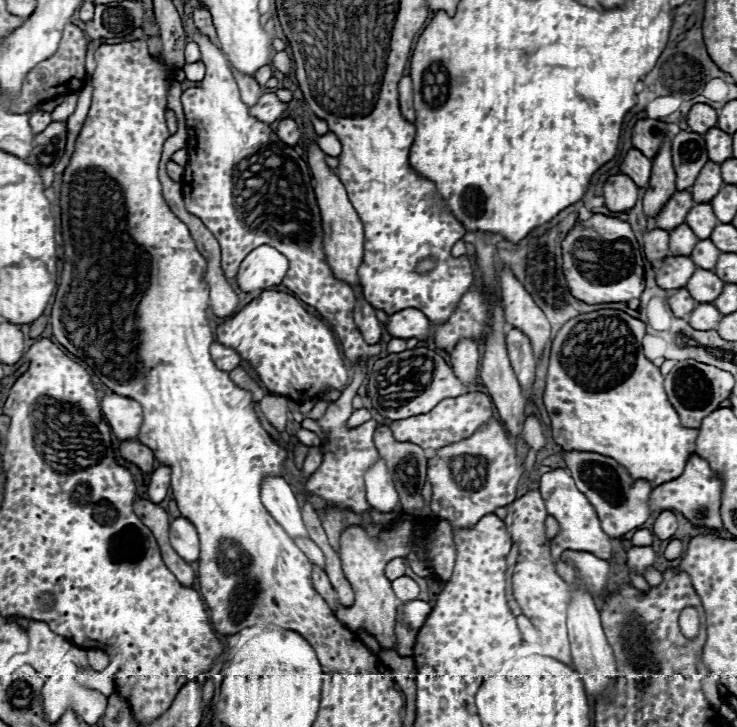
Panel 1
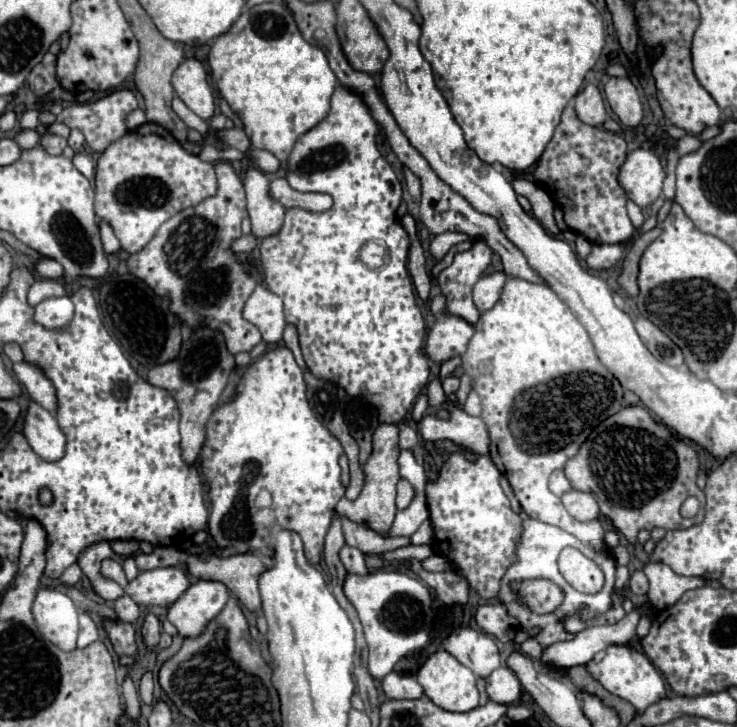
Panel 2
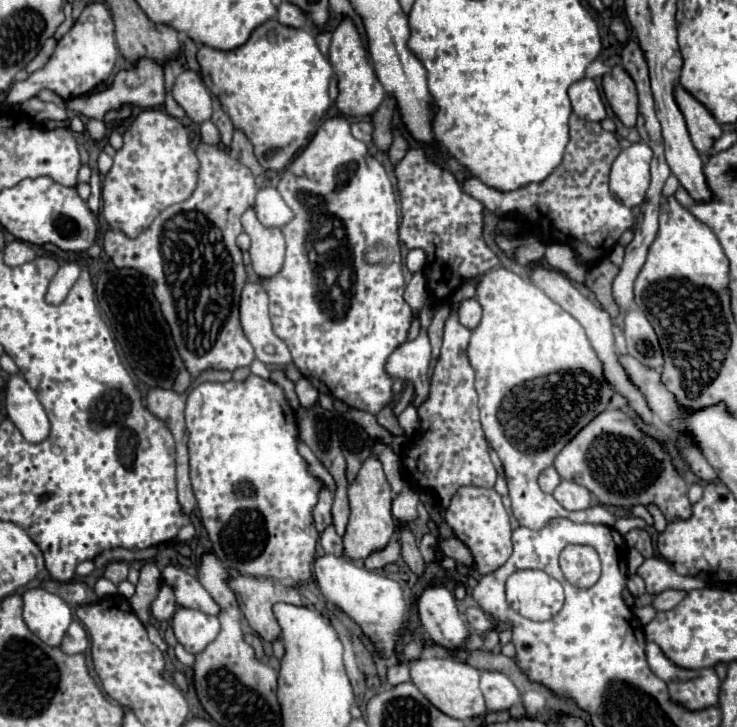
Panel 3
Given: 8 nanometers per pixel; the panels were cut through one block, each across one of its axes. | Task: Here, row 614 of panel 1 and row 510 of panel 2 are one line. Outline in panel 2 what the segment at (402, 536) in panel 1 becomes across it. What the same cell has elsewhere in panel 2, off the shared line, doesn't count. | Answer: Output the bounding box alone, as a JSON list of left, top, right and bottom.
[335,424,400,534]

